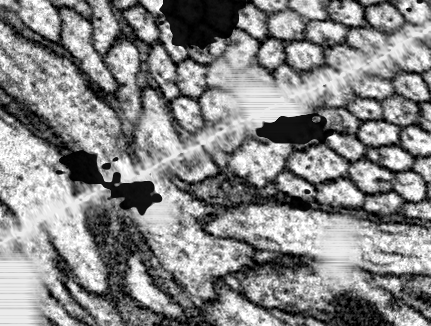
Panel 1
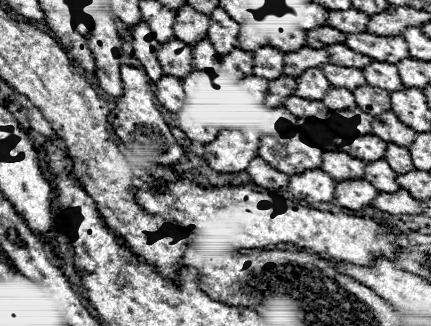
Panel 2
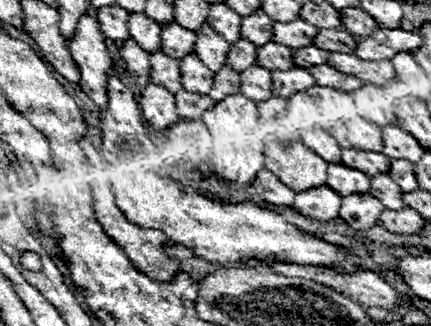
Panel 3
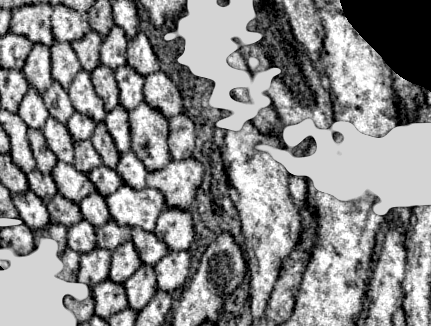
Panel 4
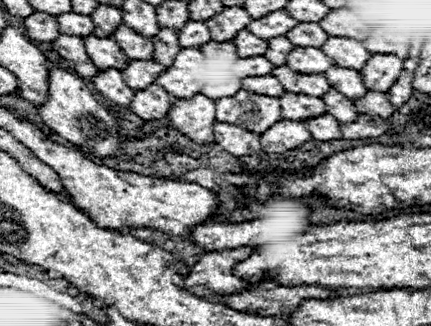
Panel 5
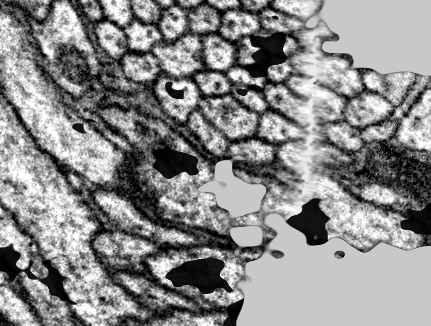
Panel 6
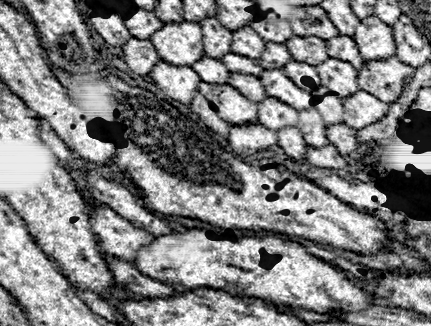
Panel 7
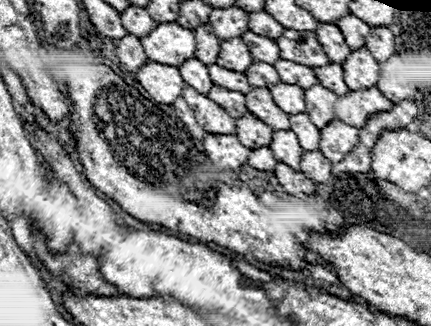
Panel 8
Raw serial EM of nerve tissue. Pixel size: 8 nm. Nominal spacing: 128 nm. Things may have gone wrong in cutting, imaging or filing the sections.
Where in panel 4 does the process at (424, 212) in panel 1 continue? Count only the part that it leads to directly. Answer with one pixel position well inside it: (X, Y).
(125, 15)

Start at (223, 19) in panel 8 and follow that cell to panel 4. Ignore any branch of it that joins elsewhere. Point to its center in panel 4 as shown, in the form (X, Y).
(69, 183)

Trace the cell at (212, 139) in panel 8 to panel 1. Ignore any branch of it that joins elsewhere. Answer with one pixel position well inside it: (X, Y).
(340, 192)

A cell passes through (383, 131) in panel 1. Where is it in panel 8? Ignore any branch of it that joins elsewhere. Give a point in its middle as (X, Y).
(291, 99)

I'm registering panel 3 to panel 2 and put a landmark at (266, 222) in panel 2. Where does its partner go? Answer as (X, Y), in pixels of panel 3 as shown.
(279, 245)

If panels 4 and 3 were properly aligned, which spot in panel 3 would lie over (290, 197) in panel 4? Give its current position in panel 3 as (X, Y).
(151, 228)

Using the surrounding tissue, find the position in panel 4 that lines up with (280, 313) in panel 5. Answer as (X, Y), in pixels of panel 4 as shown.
(330, 54)

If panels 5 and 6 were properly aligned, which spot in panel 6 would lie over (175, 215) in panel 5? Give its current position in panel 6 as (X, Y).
(129, 192)

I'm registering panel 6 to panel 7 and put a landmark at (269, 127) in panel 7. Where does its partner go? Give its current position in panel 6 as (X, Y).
(260, 133)

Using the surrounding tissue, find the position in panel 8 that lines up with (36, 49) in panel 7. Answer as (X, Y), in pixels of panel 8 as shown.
(35, 40)

